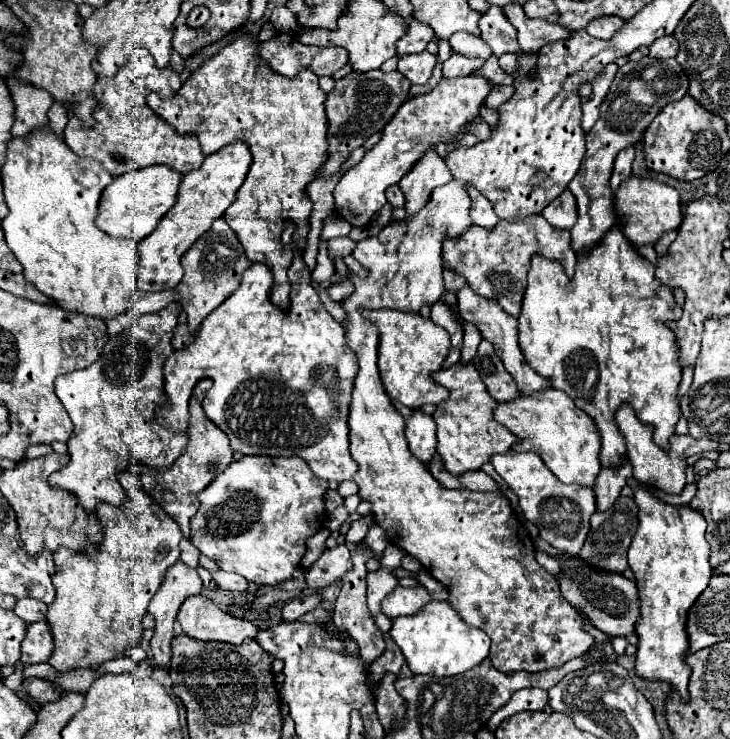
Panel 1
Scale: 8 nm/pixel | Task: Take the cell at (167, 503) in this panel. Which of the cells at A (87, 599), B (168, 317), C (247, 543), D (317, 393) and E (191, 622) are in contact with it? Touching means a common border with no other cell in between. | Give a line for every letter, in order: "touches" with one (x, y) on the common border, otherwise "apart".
A: touches (156, 502)
B: touches (158, 468)
C: touches (198, 498)
D: touches (219, 428)
E: apart

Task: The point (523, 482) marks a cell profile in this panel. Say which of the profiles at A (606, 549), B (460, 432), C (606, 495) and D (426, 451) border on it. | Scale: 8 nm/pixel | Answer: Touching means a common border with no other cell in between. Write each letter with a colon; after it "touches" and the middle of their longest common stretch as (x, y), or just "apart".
A: touches (586, 536)
B: touches (499, 453)
C: touches (593, 494)
D: apart

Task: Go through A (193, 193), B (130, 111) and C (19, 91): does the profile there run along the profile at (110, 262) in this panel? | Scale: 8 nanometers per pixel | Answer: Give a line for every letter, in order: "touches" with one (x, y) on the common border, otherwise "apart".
A: touches (137, 267)
B: touches (87, 157)
C: touches (30, 134)

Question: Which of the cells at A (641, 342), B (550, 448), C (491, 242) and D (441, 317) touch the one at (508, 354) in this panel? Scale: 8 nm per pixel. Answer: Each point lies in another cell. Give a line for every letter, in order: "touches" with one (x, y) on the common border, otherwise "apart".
A: touches (525, 360)
B: touches (534, 391)
C: touches (490, 300)
D: touches (459, 318)

